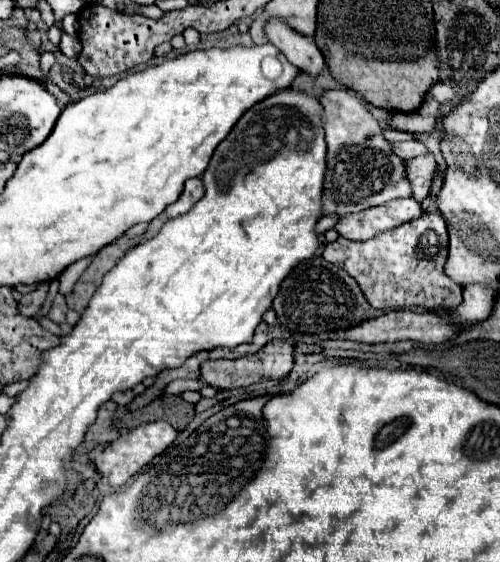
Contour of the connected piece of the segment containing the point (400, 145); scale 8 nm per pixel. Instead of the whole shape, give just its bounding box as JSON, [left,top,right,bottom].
[392,140,430,160]

